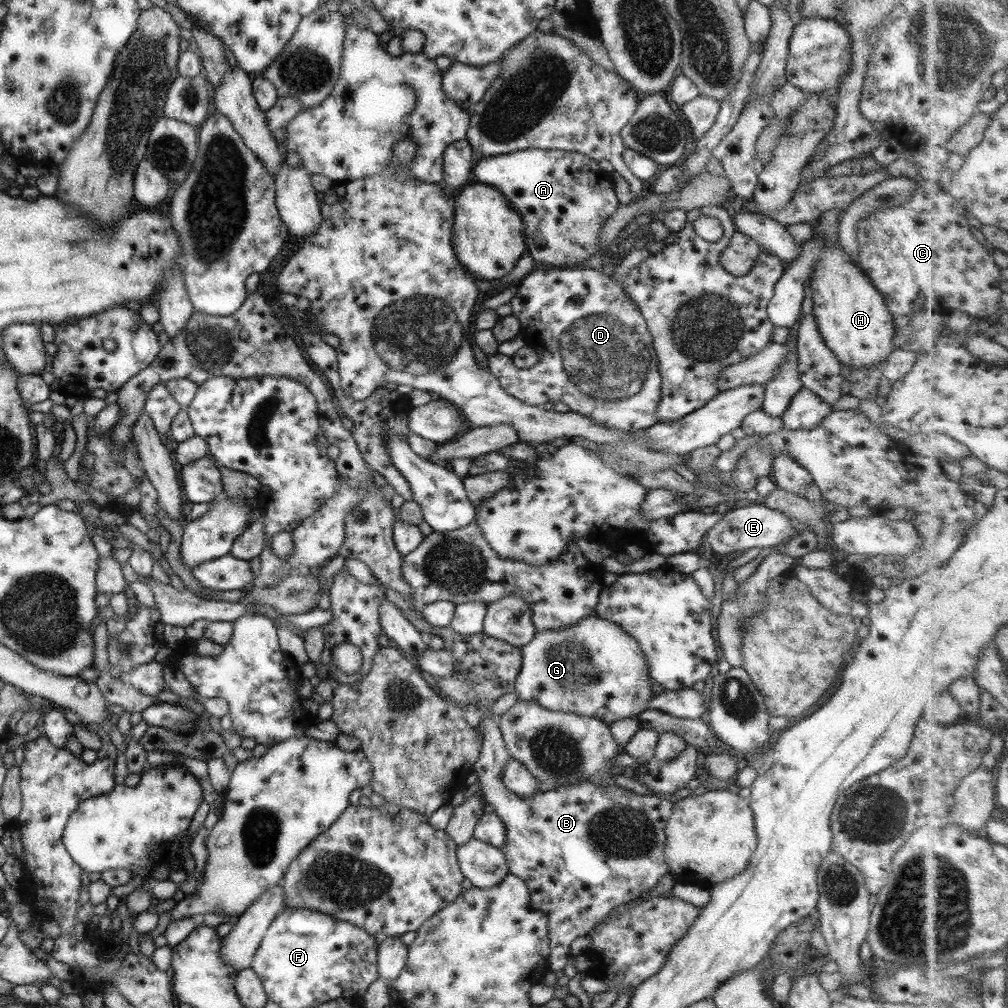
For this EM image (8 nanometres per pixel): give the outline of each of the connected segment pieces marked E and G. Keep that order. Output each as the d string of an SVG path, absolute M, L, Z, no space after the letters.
M744 503L732 506L724 513L721 520L706 533L706 544L716 556L727 555L736 551L747 551L751 548L773 548L787 541L793 535L793 526L787 516L766 506Z
M594 613L582 618L577 624L571 624L567 628L536 632L535 636L533 636L527 644L520 647L520 654L522 656L521 668L514 680L514 691L517 695L517 701L536 702L539 706L542 706L551 712L564 712L577 716L594 716L601 720L601 722L604 722L607 726L609 723L625 717L636 718L639 712L648 709L646 708L646 704L653 694L649 687L651 679L648 677L649 671L647 671L647 663L645 663L645 659L643 659L643 655L641 655L637 641L629 636L618 624L615 624L610 620L603 620Z

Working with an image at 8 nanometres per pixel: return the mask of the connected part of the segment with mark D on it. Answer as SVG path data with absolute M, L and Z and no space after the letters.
M588 265L585 266L565 266L565 268L542 269L529 272L523 276L516 286L515 296L512 296L508 302L511 309L510 316L513 316L520 325L520 337L528 347L534 349L536 361L531 368L518 369L513 366L510 357L500 354L488 355L487 369L497 377L500 387L509 396L529 406L542 406L545 402L561 402L567 404L569 411L576 412L581 416L586 416L589 420L610 428L611 430L640 430L653 426L658 422L657 405L661 398L660 391L660 372L658 371L658 362L653 350L652 336L646 329L646 323L641 317L639 309L632 303L632 300L626 295L624 290L617 284L616 280L609 275L601 272L600 269L593 269Z

